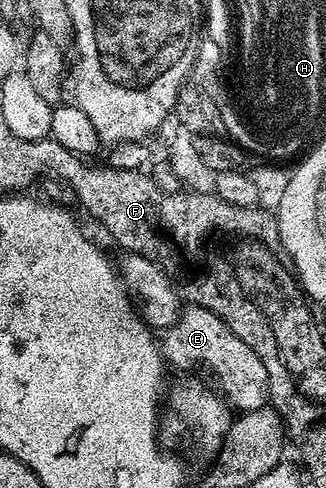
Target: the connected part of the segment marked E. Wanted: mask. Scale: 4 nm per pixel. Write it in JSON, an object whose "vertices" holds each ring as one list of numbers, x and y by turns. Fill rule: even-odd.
{"vertices":[[199,306,185,307,175,322,163,329,162,351,171,367,173,364,176,368,192,368,197,364,205,368,216,379,214,384,220,395,237,413,256,411,269,403,270,385,262,358,258,358,258,354,254,354,254,350,226,326,226,322,210,310]]}

